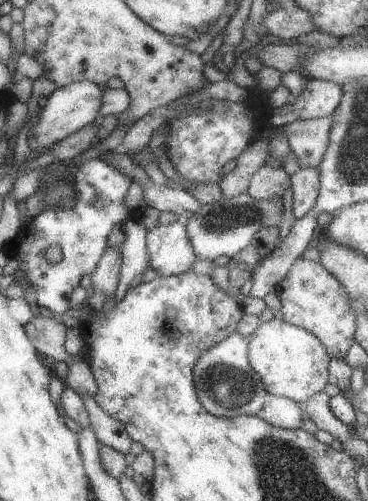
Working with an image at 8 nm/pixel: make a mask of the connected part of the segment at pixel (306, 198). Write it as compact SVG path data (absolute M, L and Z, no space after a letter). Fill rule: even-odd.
M298 167L295 173L288 175L291 188L291 212L295 219L304 216L313 207L318 194L318 175L318 167Z

